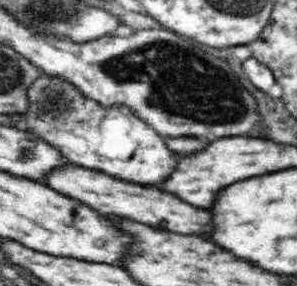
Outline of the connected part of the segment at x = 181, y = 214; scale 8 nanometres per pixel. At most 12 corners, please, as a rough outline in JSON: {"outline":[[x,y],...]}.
{"outline":[[66,164],[46,186],[100,214],[200,236],[206,210]]}

